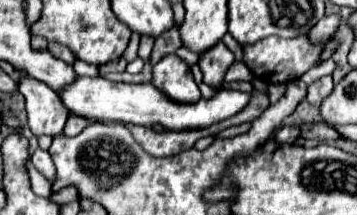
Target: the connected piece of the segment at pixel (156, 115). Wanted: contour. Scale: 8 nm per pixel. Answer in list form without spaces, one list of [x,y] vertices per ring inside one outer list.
[[[95,76],[95,78],[77,78],[71,86],[63,88],[59,92],[61,102],[67,110],[71,110],[77,116],[95,118],[95,120],[119,120],[135,126],[147,126],[153,128],[155,124],[163,126],[165,130],[195,130],[199,126],[211,126],[215,122],[227,120],[235,114],[239,114],[251,100],[251,92],[239,92],[239,90],[227,90],[219,88],[213,98],[191,104],[181,104],[171,98],[167,98],[159,88],[155,88],[151,82],[147,84],[117,84],[107,78]]]

